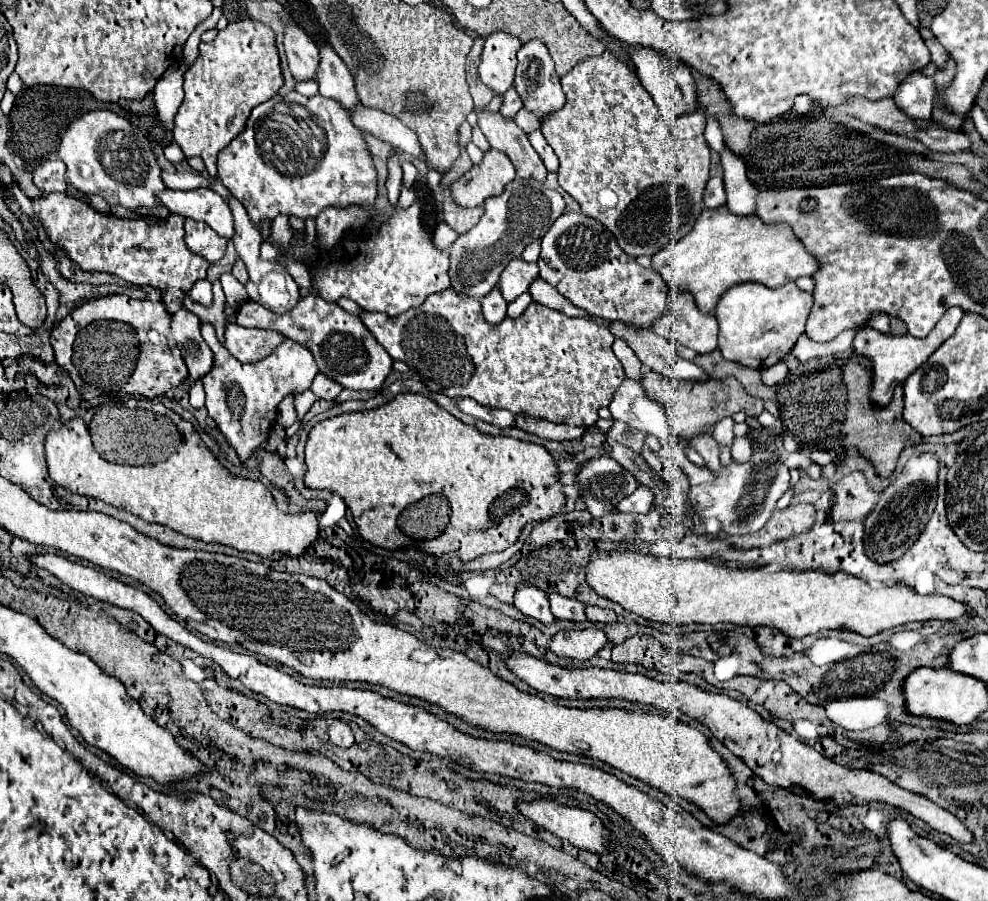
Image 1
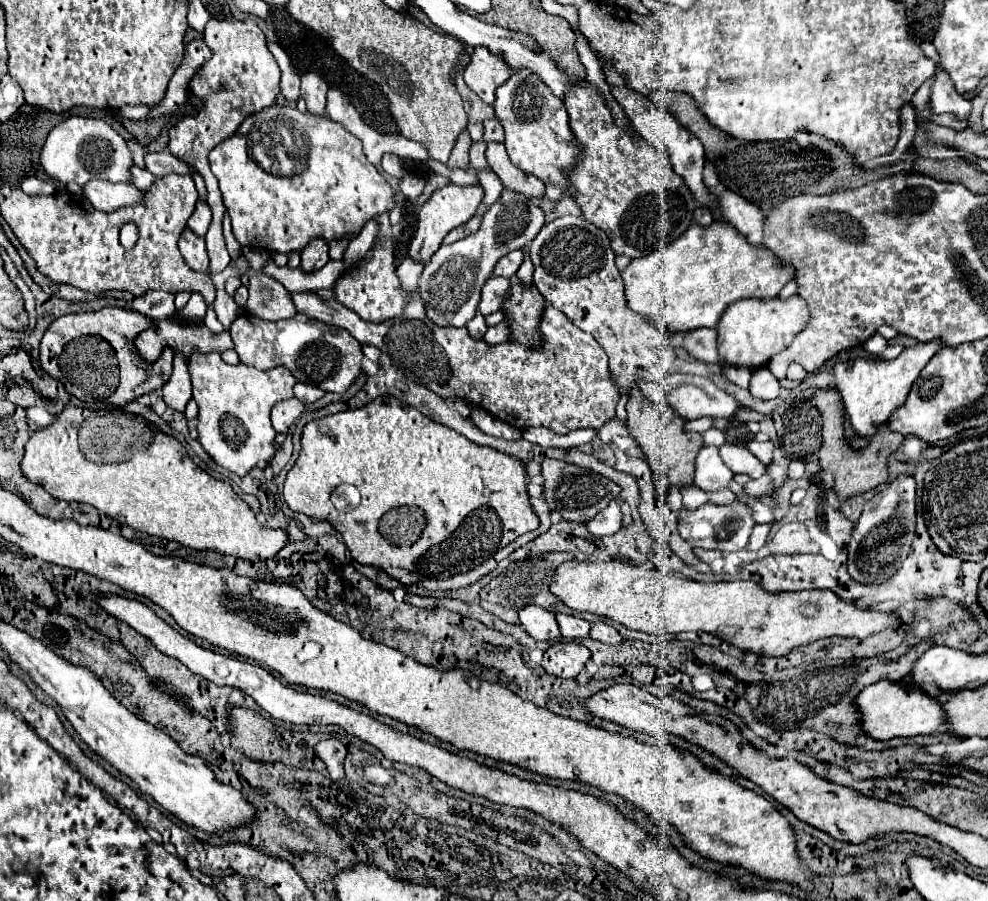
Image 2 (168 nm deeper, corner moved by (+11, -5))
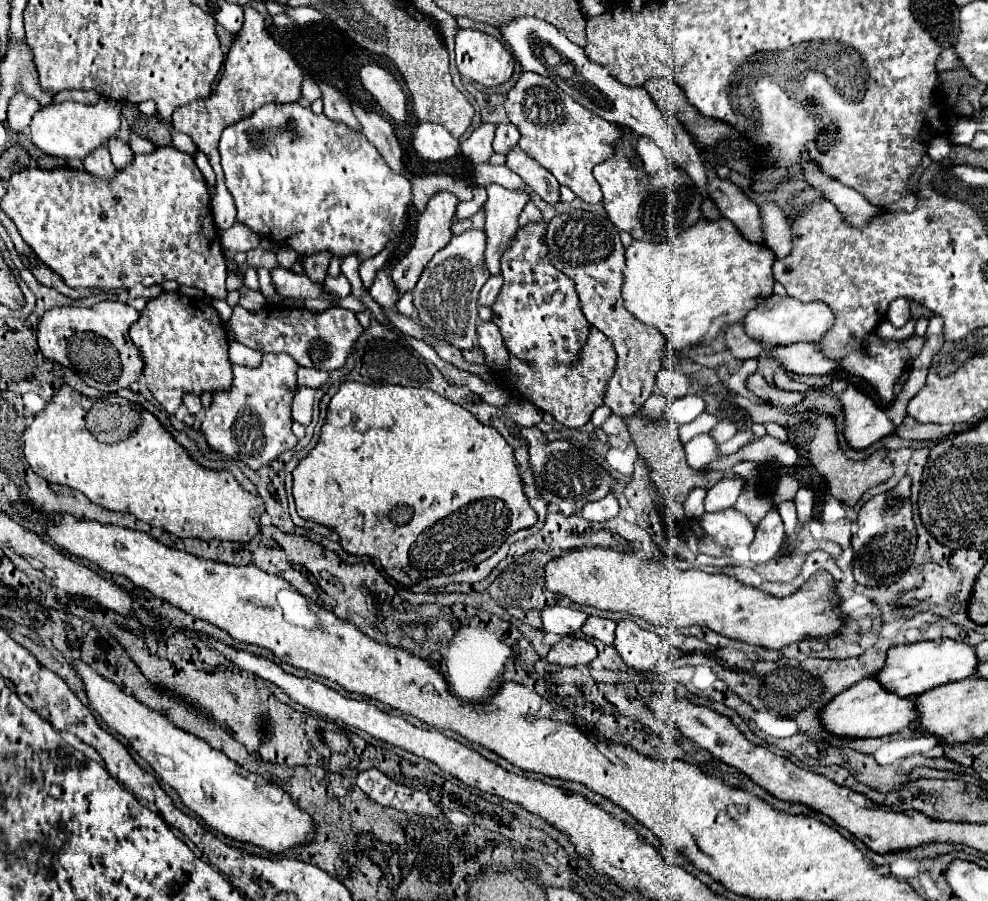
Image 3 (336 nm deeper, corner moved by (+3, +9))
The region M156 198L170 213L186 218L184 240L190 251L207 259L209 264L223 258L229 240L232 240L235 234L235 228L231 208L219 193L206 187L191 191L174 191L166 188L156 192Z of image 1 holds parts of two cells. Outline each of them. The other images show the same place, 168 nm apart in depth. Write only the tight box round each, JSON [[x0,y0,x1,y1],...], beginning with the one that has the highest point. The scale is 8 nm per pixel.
[[156,187,235,240],[184,218,229,263]]

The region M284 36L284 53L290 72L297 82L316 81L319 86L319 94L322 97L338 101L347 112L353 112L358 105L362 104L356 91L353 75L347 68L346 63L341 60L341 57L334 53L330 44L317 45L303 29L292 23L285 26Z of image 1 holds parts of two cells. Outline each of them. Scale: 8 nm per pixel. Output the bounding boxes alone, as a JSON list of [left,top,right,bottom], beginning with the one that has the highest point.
[[284,24,320,81],[315,44,362,112]]

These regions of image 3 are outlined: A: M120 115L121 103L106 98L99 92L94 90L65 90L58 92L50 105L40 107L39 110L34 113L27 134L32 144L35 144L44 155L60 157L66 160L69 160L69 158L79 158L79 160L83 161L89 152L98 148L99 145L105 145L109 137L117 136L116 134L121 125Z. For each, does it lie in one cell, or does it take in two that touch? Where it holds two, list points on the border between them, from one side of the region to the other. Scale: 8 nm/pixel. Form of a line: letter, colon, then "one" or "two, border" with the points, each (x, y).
A: two, border (101, 95), (93, 105), (71, 99), (50, 104)

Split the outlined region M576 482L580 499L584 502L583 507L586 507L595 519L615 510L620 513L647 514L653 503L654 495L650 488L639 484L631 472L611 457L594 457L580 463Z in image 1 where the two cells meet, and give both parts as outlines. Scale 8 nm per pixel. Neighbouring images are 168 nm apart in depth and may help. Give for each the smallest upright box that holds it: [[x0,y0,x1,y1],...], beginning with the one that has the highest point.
[[576,457,640,519],[616,484,653,514]]

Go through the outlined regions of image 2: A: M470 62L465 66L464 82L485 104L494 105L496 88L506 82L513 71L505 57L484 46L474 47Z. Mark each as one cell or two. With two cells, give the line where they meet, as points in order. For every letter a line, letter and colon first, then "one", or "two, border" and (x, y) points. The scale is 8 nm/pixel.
A: one

